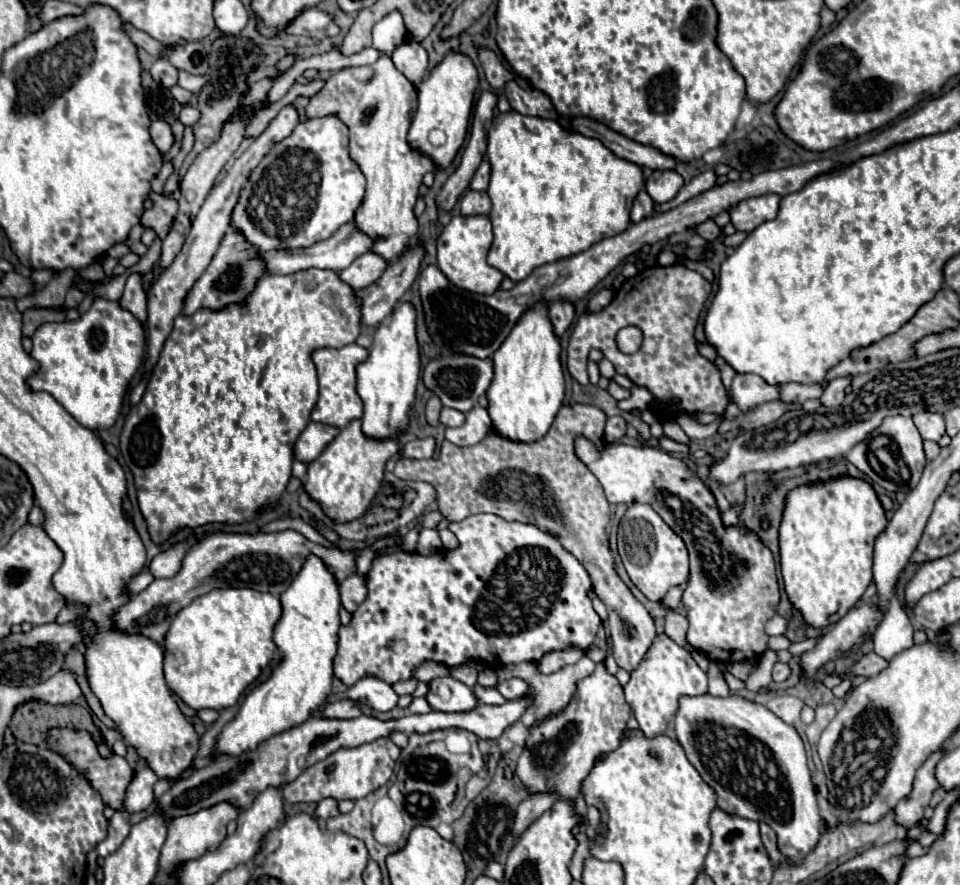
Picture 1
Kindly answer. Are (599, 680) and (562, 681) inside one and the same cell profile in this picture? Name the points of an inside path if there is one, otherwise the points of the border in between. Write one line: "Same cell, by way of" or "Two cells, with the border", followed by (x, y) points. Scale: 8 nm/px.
Two cells, with the border (528, 727), (550, 716), (550, 713), (557, 713), (565, 708), (577, 691), (577, 682), (582, 677), (593, 673), (596, 664)

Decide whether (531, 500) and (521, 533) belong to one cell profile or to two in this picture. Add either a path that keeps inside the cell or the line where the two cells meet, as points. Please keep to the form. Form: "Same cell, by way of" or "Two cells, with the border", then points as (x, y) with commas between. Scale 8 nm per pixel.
Two cells, with the border (486, 513), (496, 514), (509, 522), (534, 524), (543, 532), (548, 532), (551, 536), (557, 538), (558, 543), (560, 543)

